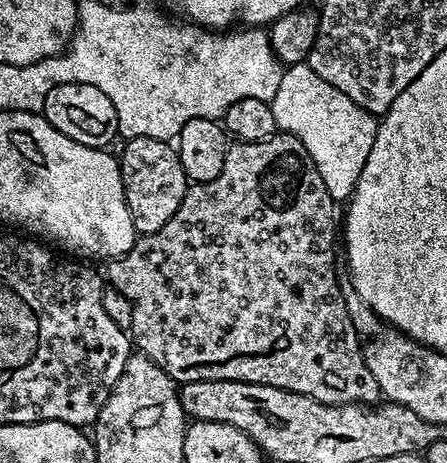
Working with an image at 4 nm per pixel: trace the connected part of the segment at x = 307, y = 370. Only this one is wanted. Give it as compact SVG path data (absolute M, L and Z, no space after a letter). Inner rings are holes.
M277 133L266 141L241 143L232 141L228 144L226 165L214 181L192 183L184 195L178 213L158 229L158 233L139 236L136 244L119 259L107 264L108 279L111 286L117 287L127 297L132 306L131 342L139 354L150 357L177 384L183 385L194 381L242 381L243 383L261 383L290 393L310 397L319 403L342 405L343 403L362 403L376 405L382 396L374 373L364 360L364 347L361 336L357 335L348 307L344 304L344 291L336 280L336 255L338 259L338 211L336 203L328 192L329 180L314 165L306 145L298 137Z

